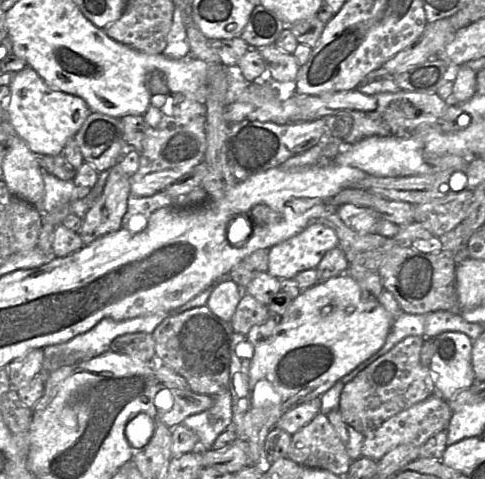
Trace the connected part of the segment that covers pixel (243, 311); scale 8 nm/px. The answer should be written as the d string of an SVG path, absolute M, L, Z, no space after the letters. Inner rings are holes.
M243 293L230 325L233 332L247 335L253 326L265 322L269 317L270 312L267 305Z

